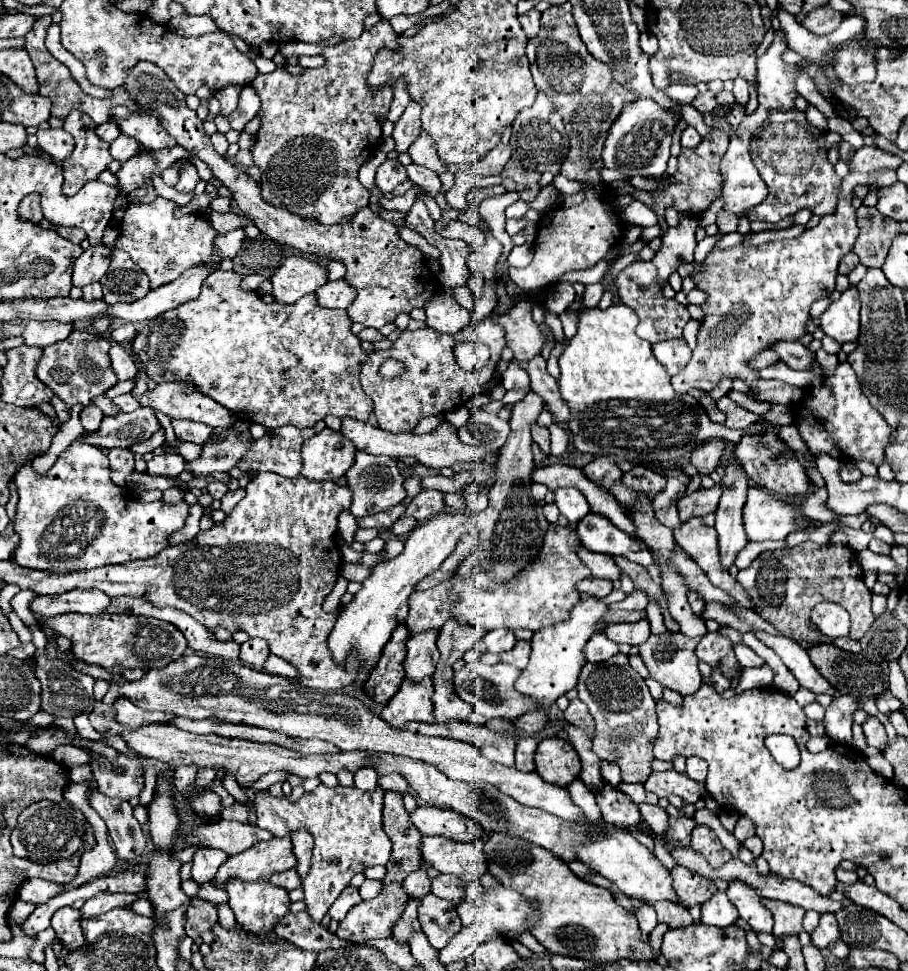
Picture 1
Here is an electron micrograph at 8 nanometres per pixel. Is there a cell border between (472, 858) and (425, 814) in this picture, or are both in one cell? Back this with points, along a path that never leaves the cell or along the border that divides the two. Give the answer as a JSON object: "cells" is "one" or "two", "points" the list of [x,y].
{"cells":"two","points":[[423,836],[442,836],[446,837],[446,839],[451,839],[452,841],[459,841],[464,843],[476,842]]}

